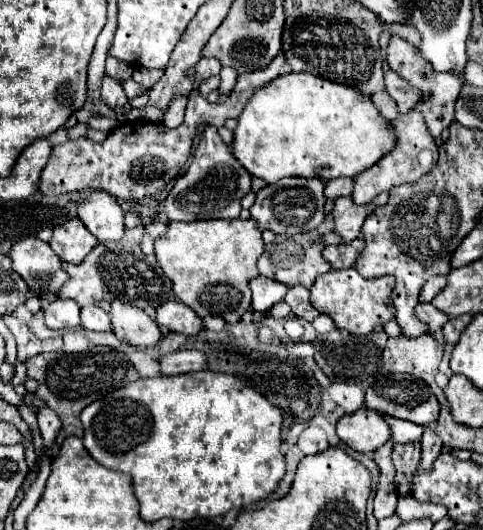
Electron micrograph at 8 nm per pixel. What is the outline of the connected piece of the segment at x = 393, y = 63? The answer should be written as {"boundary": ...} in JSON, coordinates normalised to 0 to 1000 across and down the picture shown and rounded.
{"boundary":[[[810,62],[810,74],[805,74],[805,85],[797,92],[801,100],[801,119],[805,126],[830,142],[834,149],[843,149],[855,164],[872,168],[876,172],[876,191],[859,202],[876,221],[880,221],[880,232],[892,247],[896,258],[909,258],[913,247],[921,240],[930,240],[942,225],[942,187],[959,164],[959,153],[950,142],[938,142],[934,134],[925,138],[909,138],[909,134],[896,134],[896,126],[884,119],[884,111],[872,111],[872,104],[863,104],[863,89],[855,89],[851,81],[843,81],[839,74],[830,74],[822,62]]]}

